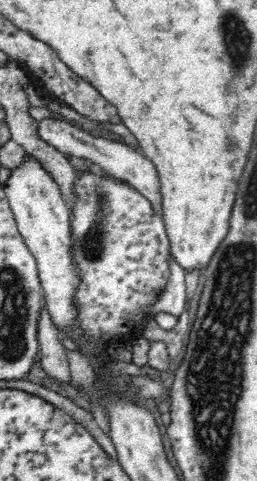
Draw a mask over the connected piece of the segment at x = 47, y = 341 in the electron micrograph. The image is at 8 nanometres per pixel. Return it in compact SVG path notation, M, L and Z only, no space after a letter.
M45 307L42 310L37 330L42 371L60 385L70 384L73 371L66 360L65 346L58 338L58 328L54 326Z

